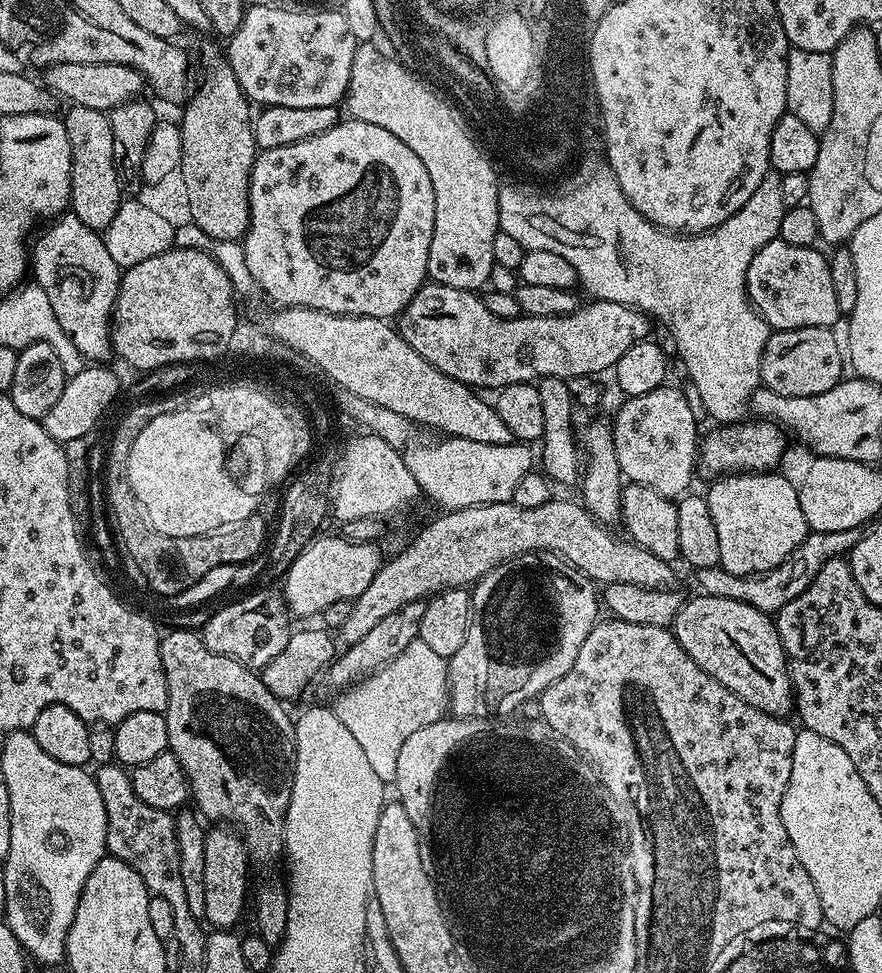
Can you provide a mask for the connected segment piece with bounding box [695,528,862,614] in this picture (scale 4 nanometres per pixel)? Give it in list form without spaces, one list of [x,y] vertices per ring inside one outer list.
[[[861,529],[826,530],[825,532],[809,531],[808,537],[795,548],[778,566],[769,572],[762,572],[755,576],[732,575],[725,568],[704,567],[697,569],[696,580],[705,595],[712,597],[734,598],[735,601],[746,602],[746,606],[754,606],[754,610],[762,610],[775,614],[786,606],[786,602],[794,602],[798,594],[806,590],[818,578],[818,570],[826,566],[826,562],[847,557],[852,547],[860,541]]]

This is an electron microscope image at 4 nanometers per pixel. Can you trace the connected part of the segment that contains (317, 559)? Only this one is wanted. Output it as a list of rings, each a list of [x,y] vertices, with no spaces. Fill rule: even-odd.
[[[317,535],[301,550],[283,577],[282,595],[293,617],[323,613],[331,604],[355,601],[382,567],[380,552],[375,543],[352,543],[342,535]]]

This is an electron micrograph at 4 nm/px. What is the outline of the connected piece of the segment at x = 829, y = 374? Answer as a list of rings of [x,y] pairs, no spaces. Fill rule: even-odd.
[[[795,328],[773,331],[762,350],[760,383],[774,394],[806,398],[826,394],[846,372],[846,356],[832,328]],[[845,368],[845,372],[844,372]]]

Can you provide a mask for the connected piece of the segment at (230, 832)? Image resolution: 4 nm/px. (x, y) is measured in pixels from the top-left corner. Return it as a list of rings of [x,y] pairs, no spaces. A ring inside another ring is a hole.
[[[212,826],[205,831],[206,855],[203,856],[205,863],[202,866],[202,882],[206,886],[206,910],[203,919],[216,930],[232,930],[237,926],[240,915],[246,912],[246,903],[250,898],[250,884],[248,888],[248,848],[244,844],[244,838],[236,830],[228,826]]]

